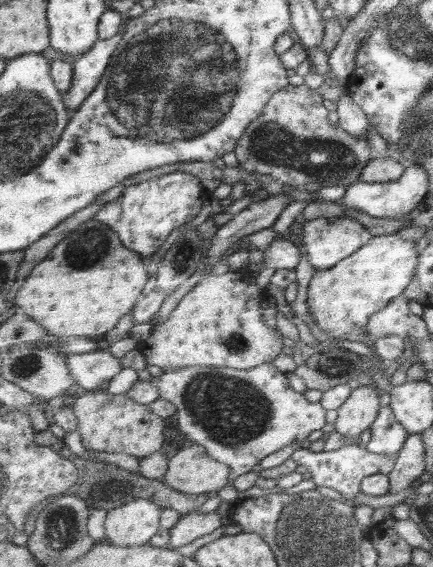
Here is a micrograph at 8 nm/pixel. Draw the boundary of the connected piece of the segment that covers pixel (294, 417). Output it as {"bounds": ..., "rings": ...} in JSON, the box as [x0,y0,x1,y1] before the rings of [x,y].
{"bounds":[151,363,326,478],"rings":[[[264,363],[253,369],[240,370],[230,367],[185,366],[162,370],[159,377],[151,377],[151,383],[158,388],[161,397],[174,403],[178,408],[176,415],[178,433],[191,444],[198,444],[218,462],[228,464],[233,470],[231,478],[252,472],[266,456],[306,440],[314,430],[322,430],[326,422],[326,409],[320,402],[306,400],[304,392],[296,392],[290,384],[286,373],[280,372],[273,363]]]}

